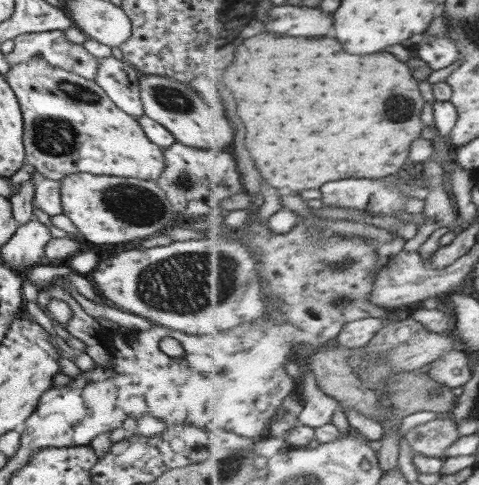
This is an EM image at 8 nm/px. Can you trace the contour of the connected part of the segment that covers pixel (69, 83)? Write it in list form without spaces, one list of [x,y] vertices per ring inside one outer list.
[[[42,58],[9,67],[5,79],[15,92],[22,112],[25,164],[33,166],[36,173],[58,181],[74,173],[140,180],[156,180],[162,174],[165,167],[164,149],[154,144],[144,134],[136,118],[116,106],[95,80],[52,66]]]

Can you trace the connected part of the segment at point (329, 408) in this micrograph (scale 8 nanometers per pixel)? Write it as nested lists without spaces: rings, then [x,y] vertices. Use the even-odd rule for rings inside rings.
[[[306,365],[306,373],[308,375],[306,374],[303,382],[305,383],[307,403],[304,412],[300,415],[300,420],[304,425],[320,428],[334,420],[334,414],[340,408],[341,402],[321,389],[318,377],[308,365]]]

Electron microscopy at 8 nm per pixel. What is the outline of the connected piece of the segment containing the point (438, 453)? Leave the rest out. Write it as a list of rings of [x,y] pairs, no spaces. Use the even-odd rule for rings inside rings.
[[[449,416],[431,420],[411,430],[406,438],[417,454],[445,460],[445,452],[460,440],[459,424]]]

